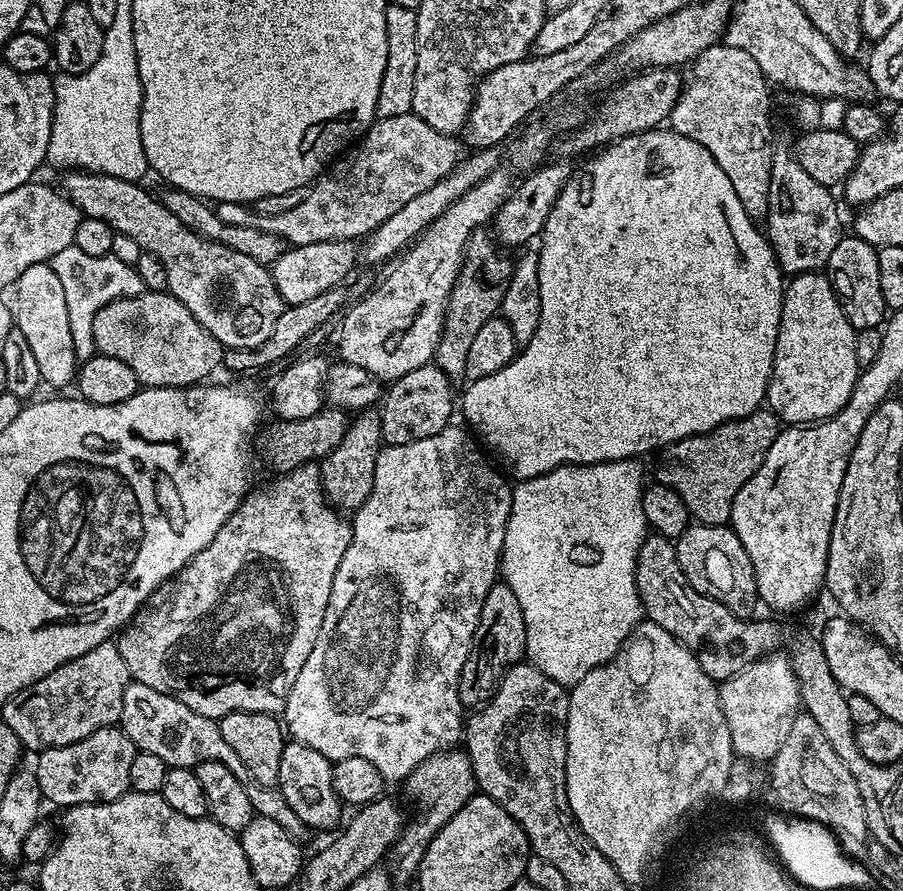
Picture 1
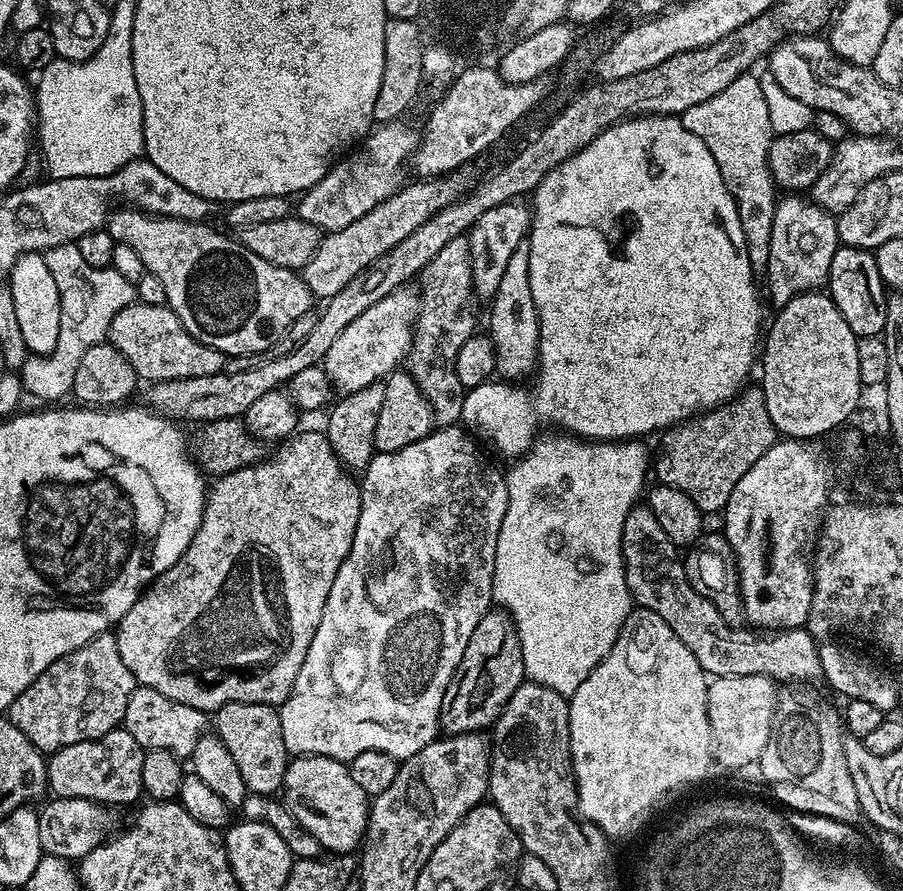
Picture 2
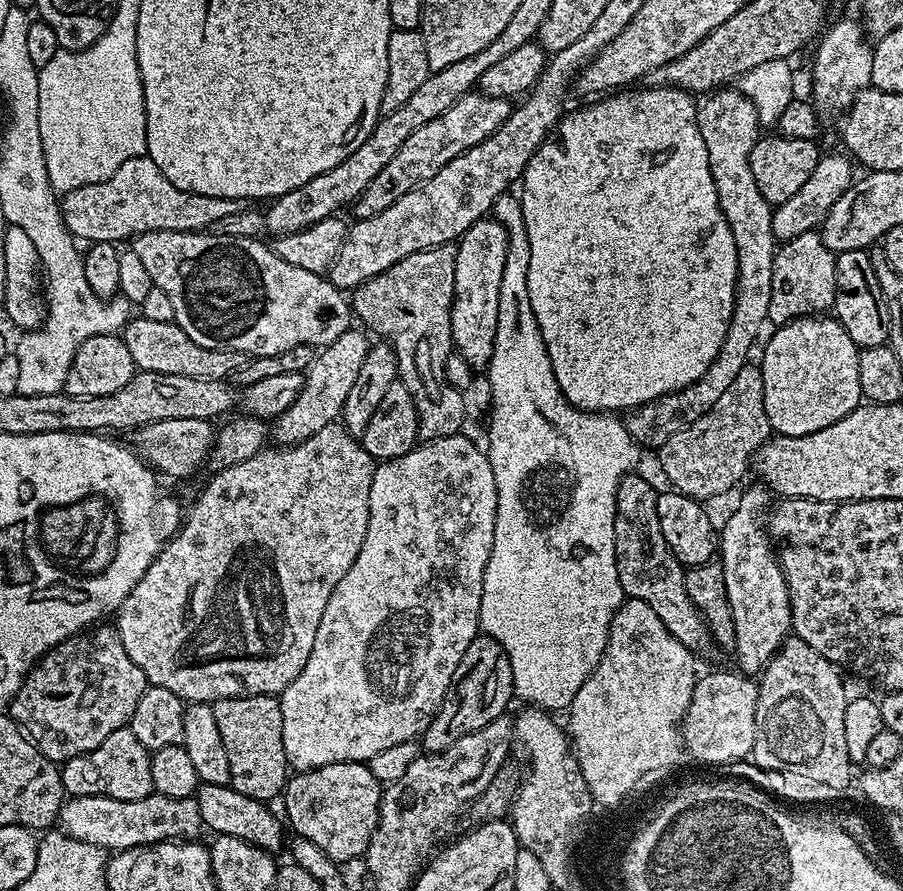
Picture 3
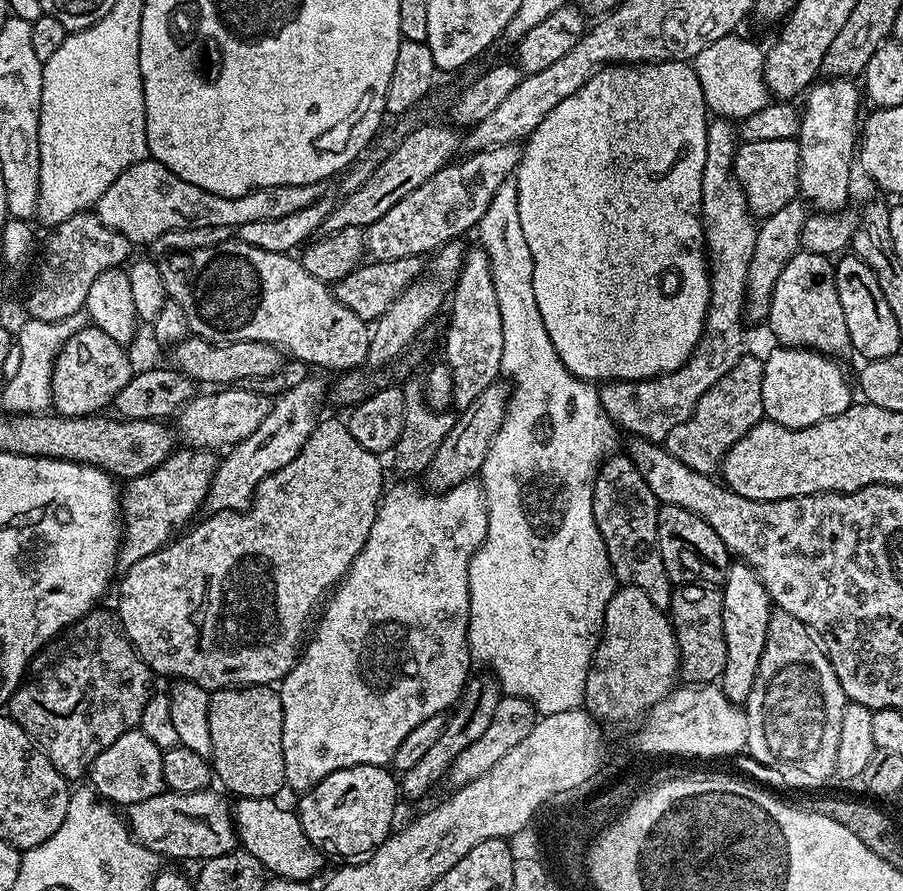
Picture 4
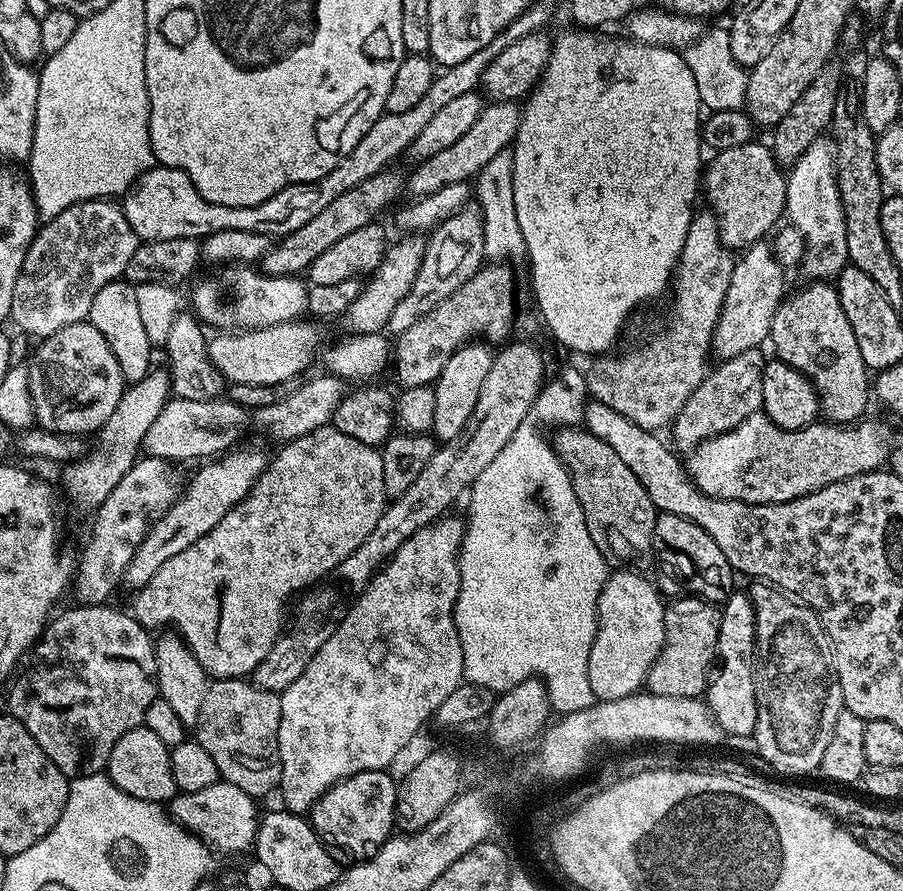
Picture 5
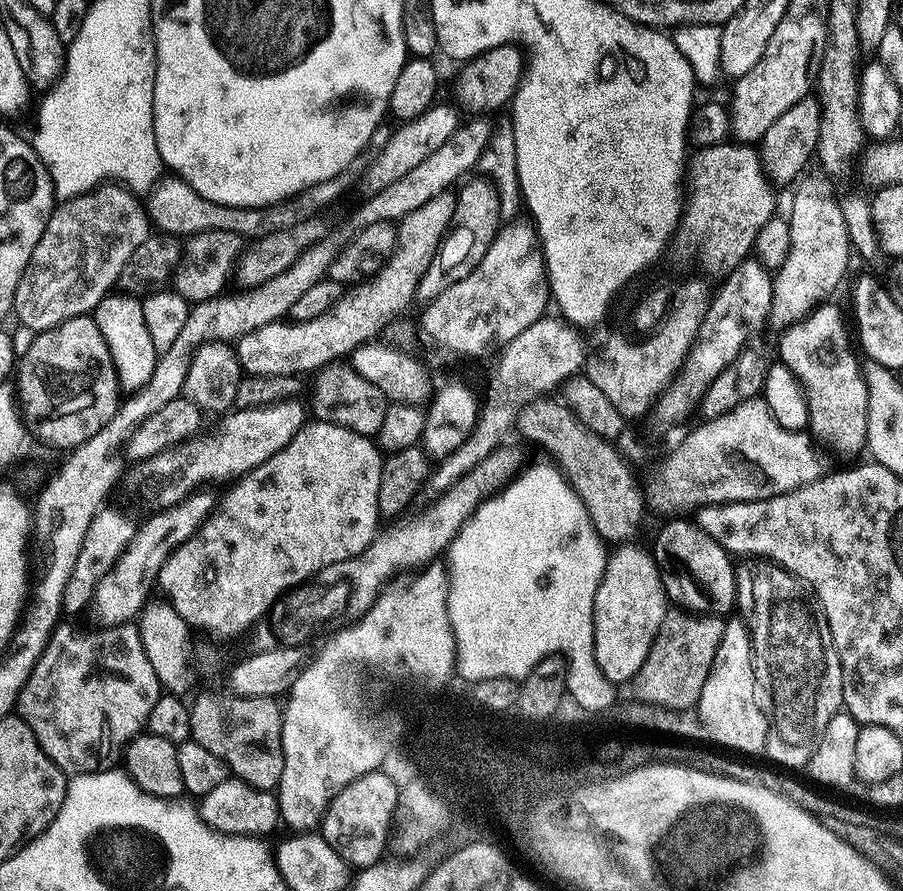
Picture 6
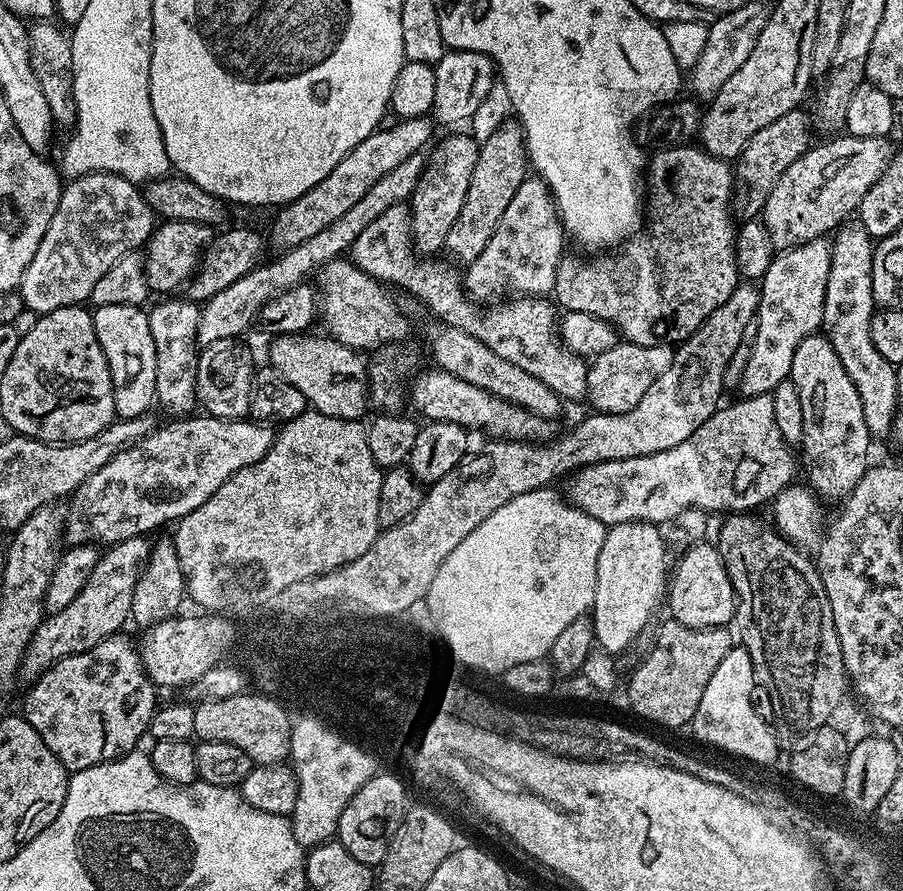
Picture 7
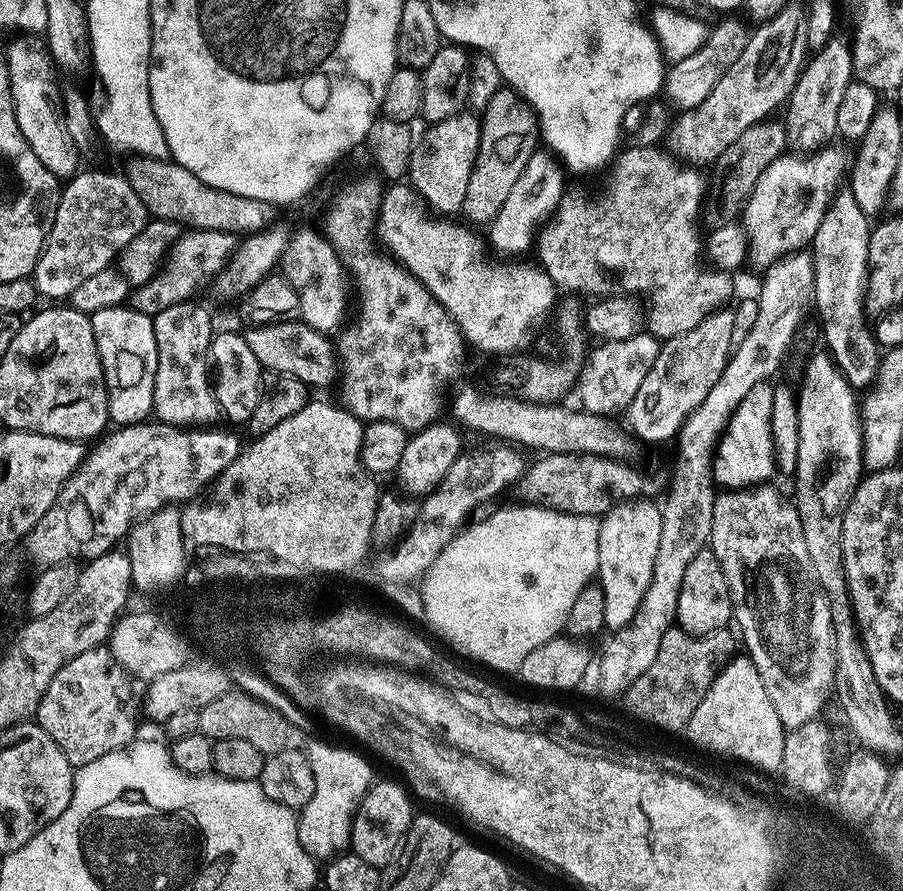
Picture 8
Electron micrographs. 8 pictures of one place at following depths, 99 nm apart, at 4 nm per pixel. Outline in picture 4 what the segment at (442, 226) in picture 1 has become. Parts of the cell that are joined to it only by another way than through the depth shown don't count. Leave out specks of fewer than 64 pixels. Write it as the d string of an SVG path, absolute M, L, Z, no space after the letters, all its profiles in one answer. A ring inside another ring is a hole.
M308 375L305 380L298 382L298 386L275 397L270 414L266 414L266 419L258 426L258 430L223 453L210 482L208 496L204 499L204 508L209 513L244 511L252 503L260 483L298 458L302 446L306 446L310 434L316 428L321 415L320 403L325 403L326 400L326 384L316 376L319 375Z

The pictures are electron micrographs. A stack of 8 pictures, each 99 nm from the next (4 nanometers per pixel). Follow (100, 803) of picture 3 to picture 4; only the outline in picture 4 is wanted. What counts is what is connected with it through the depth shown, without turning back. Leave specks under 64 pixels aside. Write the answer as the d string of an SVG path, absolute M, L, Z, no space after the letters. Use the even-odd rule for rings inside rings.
M165 790L154 794L154 798L146 798L146 802L127 805L126 823L132 837L157 856L161 858L169 856L172 860L203 862L233 851L238 844L233 809L218 793L212 791Z

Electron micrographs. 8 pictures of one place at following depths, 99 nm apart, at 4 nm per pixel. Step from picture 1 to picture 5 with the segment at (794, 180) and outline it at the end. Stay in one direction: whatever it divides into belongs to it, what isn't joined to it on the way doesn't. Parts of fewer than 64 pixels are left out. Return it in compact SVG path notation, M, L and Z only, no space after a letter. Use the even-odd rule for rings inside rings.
M808 282L793 296L792 293L785 295L774 314L770 344L776 347L775 355L779 359L811 380L820 398L823 419L841 426L852 426L867 413L864 411L868 408L868 396L870 400L870 369L862 362L862 350L858 350L858 338L854 338L850 318L846 318L846 310L842 310L840 305L840 293L830 285L828 282Z

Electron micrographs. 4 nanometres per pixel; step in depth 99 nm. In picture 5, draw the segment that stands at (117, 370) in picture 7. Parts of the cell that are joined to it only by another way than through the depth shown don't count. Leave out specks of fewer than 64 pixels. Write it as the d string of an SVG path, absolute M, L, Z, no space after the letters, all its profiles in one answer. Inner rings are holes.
M121 278L111 280L106 286L102 286L102 290L94 294L88 320L95 328L102 330L110 350L114 350L114 358L118 358L118 366L122 370L125 381L135 382L149 373L154 364L152 363L154 345L146 336L145 327L142 326L135 284Z

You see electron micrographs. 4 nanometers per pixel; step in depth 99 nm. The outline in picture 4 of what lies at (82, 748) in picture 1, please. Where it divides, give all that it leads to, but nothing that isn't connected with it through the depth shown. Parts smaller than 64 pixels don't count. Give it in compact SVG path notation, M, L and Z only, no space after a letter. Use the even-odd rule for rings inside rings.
M139 730L127 732L122 734L122 738L114 738L114 742L110 742L110 746L106 746L106 750L102 750L102 754L98 754L98 758L94 758L86 776L87 779L92 779L89 781L91 787L95 788L97 796L113 805L127 806L146 802L146 798L154 798L154 794L165 791L162 778L162 749L154 746L154 742L150 742L150 738L146 738L146 734L142 734Z

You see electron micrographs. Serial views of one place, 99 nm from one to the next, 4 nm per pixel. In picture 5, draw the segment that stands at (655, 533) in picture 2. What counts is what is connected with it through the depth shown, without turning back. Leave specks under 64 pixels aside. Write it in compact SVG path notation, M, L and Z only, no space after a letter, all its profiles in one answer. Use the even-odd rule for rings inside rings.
M565 426L555 433L554 447L557 455L564 461L574 490L578 494L578 502L586 518L586 530L590 530L590 538L594 538L594 546L604 555L604 561L610 566L632 566L635 560L652 552L652 535L656 525L657 510L654 502L650 502L650 494L646 494L646 486L634 478L630 466L618 458L618 453L611 446L606 446L602 438L583 426Z

